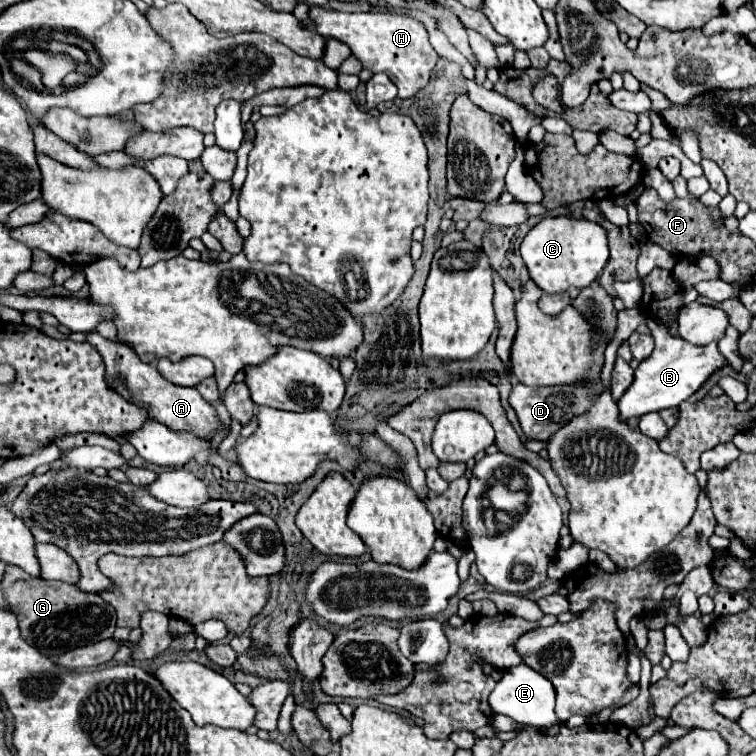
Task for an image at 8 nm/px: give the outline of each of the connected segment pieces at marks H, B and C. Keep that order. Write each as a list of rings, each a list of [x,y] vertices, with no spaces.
[[[310,7],[310,21],[314,29],[326,39],[338,39],[352,49],[352,55],[372,73],[386,73],[398,87],[398,97],[406,99],[418,93],[430,79],[438,55],[428,41],[426,27],[410,15],[398,13],[344,13],[336,9]]]
[[[646,321],[646,325],[650,327],[656,345],[654,345],[654,351],[650,353],[650,357],[640,361],[638,369],[634,371],[632,385],[616,401],[618,403],[618,411],[620,411],[620,417],[618,417],[620,421],[626,421],[630,417],[640,417],[640,415],[650,413],[650,411],[662,411],[662,409],[678,407],[694,391],[698,391],[700,385],[716,369],[720,369],[722,365],[728,363],[720,355],[716,345],[706,345],[706,347],[690,345],[688,341],[684,341],[680,337],[672,337],[660,321]]]
[[[544,217],[536,223],[520,245],[522,259],[530,271],[530,277],[546,293],[562,293],[570,287],[588,287],[608,263],[608,241],[602,225],[588,219],[574,217]]]

